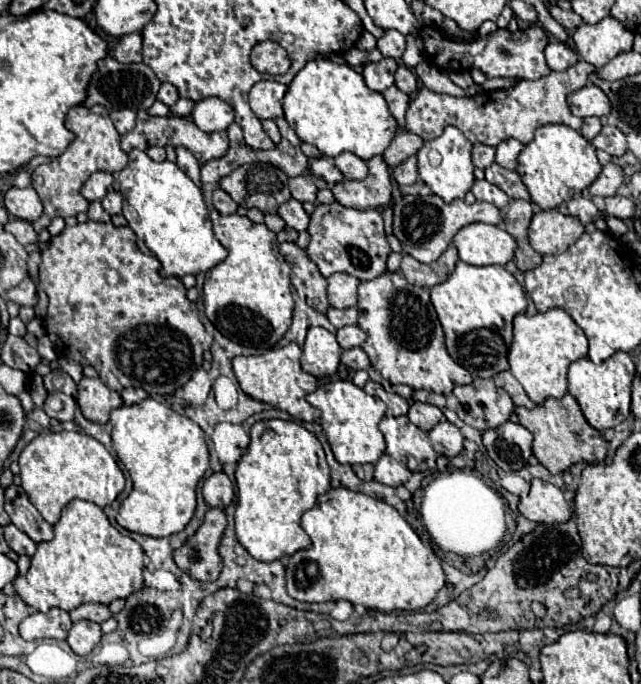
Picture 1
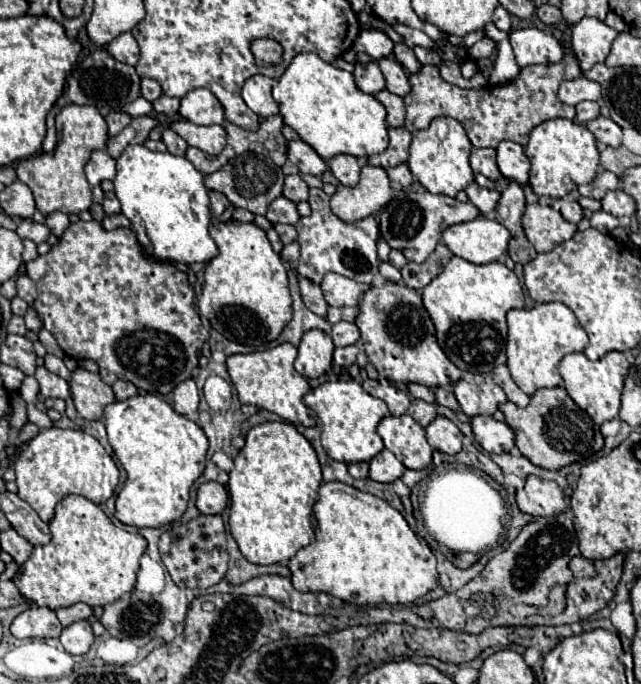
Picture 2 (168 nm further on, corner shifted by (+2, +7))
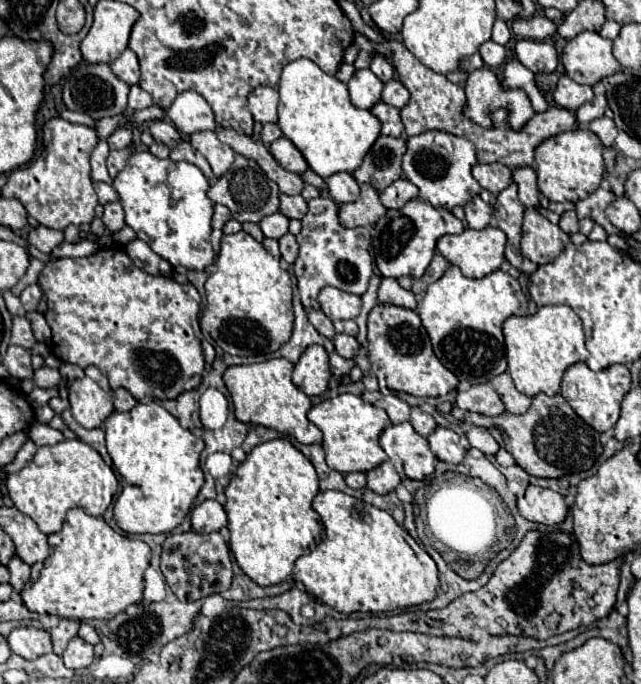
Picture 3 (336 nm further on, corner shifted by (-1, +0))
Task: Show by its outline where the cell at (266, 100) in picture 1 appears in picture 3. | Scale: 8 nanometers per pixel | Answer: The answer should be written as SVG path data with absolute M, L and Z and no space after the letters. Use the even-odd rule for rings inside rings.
M259 86L249 94L249 110L253 114L255 122L277 122L277 90Z

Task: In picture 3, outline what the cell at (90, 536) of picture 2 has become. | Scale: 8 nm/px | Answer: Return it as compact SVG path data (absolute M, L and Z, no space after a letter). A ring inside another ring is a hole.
M71 508L63 522L63 528L49 536L51 554L31 566L31 578L21 590L23 604L37 614L57 614L59 618L91 620L91 618L115 618L129 604L143 598L143 572L151 560L151 548L139 538L127 538L115 532L103 518L85 514L81 508Z

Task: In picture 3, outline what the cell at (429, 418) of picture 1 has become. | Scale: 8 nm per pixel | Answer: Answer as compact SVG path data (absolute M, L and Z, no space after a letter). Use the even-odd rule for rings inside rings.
M411 408L411 420L409 422L417 430L417 434L421 434L421 436L429 436L437 428L435 418L431 414L423 412L421 408Z

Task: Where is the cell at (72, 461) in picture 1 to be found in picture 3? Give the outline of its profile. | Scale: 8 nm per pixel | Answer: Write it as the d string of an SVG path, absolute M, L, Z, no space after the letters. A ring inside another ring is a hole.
M65 440L55 446L41 446L33 462L5 480L7 494L15 508L33 518L43 534L59 532L69 508L83 508L89 516L103 516L117 492L117 476L103 462L99 452L81 440Z

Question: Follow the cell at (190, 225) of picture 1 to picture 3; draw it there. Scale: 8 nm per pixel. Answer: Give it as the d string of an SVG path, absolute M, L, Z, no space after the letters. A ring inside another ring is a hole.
M149 150L131 154L127 166L117 174L113 180L113 188L119 192L121 206L125 210L125 222L137 232L137 238L145 240L155 254L167 260L173 268L185 266L189 270L203 270L205 266L213 264L215 252L211 248L211 216L213 216L213 202L207 196L209 180L203 172L191 162L173 162L171 158L161 160L153 156Z

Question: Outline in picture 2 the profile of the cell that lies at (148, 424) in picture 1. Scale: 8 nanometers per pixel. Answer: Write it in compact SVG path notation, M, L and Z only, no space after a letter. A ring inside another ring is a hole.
M154 393L116 401L104 409L104 417L106 417L108 441L128 475L122 491L118 493L114 517L124 525L134 525L134 527L162 527L180 519L188 507L192 483L204 473L206 449L208 449L208 439L204 431L194 421L176 413L166 403L164 396Z

